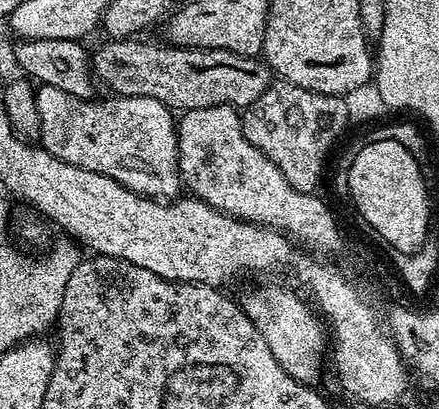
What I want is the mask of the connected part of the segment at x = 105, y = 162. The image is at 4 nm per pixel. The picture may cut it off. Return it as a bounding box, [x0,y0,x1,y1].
[37,84,183,202]

